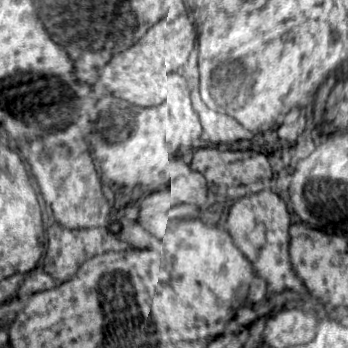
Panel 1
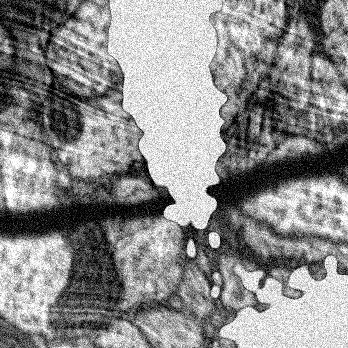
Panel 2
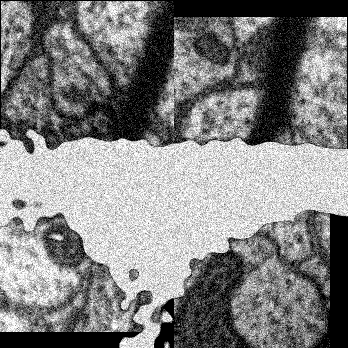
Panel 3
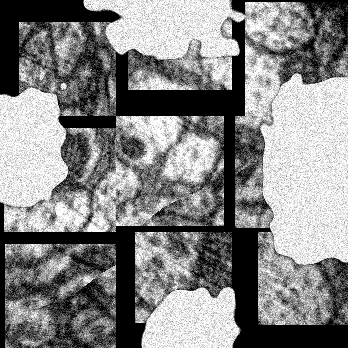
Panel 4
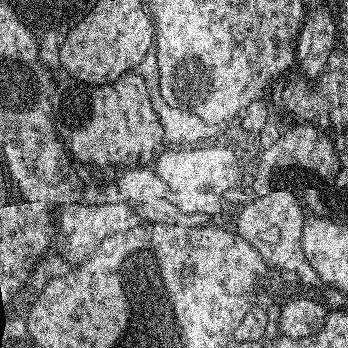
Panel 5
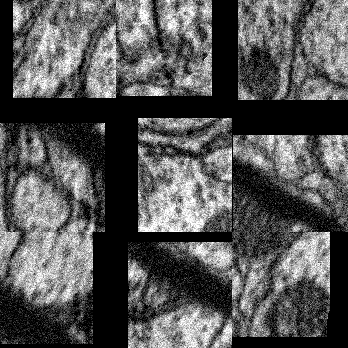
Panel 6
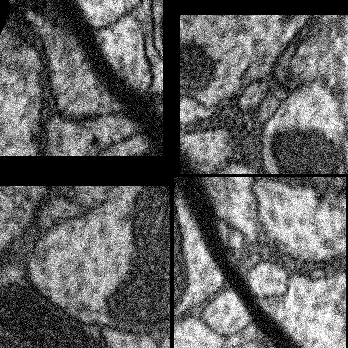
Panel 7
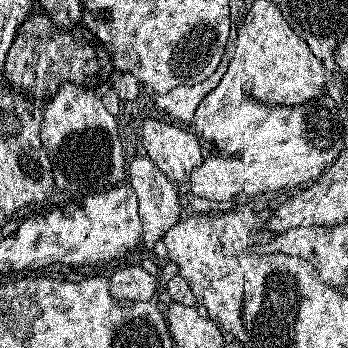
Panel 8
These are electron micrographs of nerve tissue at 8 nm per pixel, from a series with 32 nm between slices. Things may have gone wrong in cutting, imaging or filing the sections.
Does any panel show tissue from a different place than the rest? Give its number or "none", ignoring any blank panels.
none

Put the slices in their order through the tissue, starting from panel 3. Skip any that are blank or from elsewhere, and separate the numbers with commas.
3, 2, 4, 6, 5, 1, 7, 8

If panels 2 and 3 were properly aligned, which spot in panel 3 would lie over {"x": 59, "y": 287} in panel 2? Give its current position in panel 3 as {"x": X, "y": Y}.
{"x": 245, "y": 332}

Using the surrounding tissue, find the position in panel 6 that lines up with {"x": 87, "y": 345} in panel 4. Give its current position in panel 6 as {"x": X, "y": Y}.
{"x": 21, "y": 173}

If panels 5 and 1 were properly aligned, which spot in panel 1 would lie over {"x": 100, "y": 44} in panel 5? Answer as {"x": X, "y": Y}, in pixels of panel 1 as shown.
{"x": 146, "y": 72}

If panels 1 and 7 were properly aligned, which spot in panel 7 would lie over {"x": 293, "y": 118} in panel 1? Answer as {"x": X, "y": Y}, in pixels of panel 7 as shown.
{"x": 254, "y": 87}

